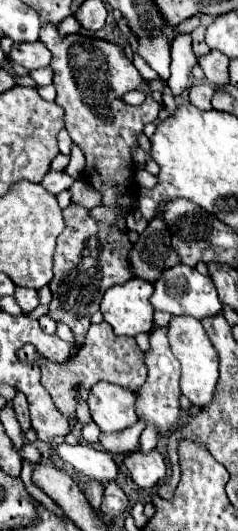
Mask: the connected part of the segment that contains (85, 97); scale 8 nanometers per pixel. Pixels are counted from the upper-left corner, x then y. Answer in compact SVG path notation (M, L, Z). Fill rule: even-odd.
M45 21L41 25L41 41L47 45L47 49L53 53L53 61L51 61L51 69L53 69L53 85L57 89L57 97L55 103L61 105L65 109L65 129L69 133L69 137L73 139L73 143L83 151L87 163L85 163L85 179L87 183L101 193L101 205L103 207L113 207L121 219L127 219L129 209L121 207L117 203L119 197L129 197L135 199L137 191L129 191L129 187L133 185L135 179L135 163L133 163L133 155L131 149L139 145L137 137L143 133L143 127L147 123L153 123L159 117L161 105L151 97L151 87L149 81L141 77L141 73L135 69L135 65L131 63L131 59L125 57L125 51L111 41L103 41L97 37L87 37L81 33L73 33L73 35L61 35L57 31L59 25L53 25L51 21ZM129 91L143 91L147 95L147 99L133 107L129 103L123 101L123 95Z

